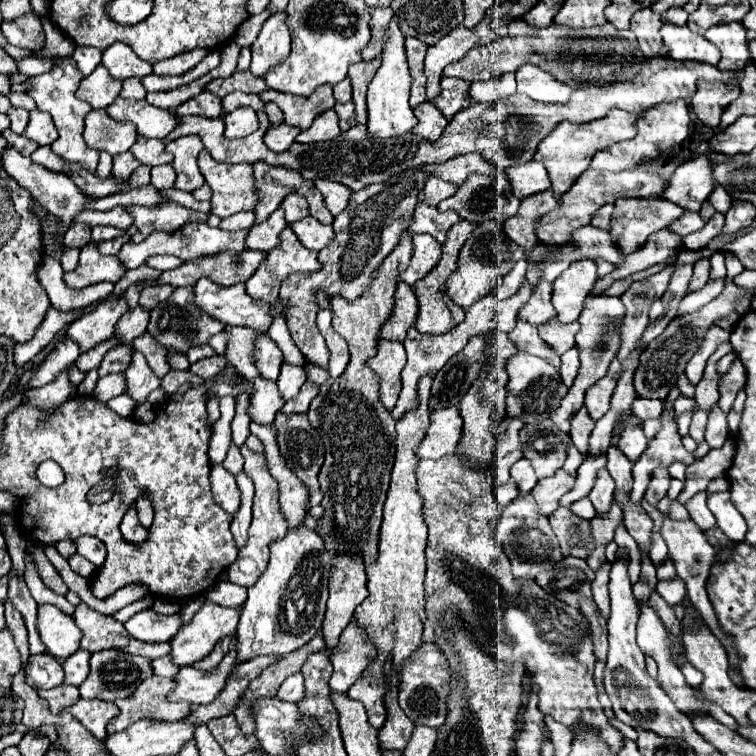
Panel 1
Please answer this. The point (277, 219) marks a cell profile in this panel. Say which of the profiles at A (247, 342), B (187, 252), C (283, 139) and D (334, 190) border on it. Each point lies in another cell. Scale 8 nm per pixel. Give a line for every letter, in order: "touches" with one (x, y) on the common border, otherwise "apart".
A: apart
B: touches (245, 238)
C: apart
D: apart

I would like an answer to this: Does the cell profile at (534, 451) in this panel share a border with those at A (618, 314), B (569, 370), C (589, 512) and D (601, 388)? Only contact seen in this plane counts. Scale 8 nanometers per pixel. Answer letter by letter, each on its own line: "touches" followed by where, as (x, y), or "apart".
A: touches (562, 430)
B: apart
C: apart
D: apart

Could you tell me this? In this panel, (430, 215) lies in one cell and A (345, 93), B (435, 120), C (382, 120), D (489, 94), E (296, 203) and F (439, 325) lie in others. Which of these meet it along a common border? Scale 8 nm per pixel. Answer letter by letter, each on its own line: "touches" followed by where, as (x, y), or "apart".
A: apart
B: apart
C: apart
D: apart
E: apart
F: touches (449, 230)

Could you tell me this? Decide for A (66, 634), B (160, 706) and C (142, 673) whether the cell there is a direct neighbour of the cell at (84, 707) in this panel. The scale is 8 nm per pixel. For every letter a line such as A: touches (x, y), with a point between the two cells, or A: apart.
A: apart
B: touches (112, 717)
C: touches (97, 698)

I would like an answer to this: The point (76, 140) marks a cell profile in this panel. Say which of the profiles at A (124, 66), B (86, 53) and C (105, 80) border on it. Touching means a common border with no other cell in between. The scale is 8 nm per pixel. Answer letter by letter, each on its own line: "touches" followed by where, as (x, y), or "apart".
A: apart
B: touches (78, 66)
C: touches (82, 99)

